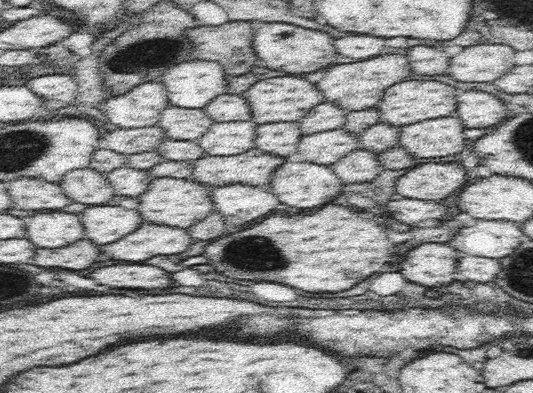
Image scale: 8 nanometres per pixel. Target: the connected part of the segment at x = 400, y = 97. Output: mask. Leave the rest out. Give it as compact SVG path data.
M405 80L385 89L379 109L380 121L395 127L411 125L423 120L454 115L459 91L447 83L436 80Z

